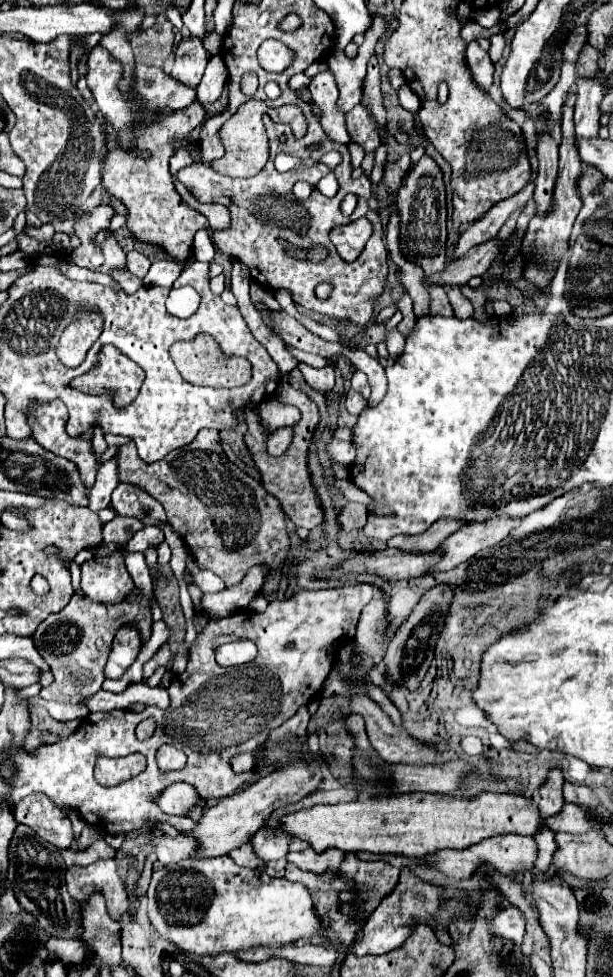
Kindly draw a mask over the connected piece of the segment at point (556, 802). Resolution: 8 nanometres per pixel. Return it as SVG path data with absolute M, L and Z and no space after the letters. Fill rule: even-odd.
M559 767L549 769L545 783L539 789L539 811L541 817L549 817L561 811L563 799L563 771Z

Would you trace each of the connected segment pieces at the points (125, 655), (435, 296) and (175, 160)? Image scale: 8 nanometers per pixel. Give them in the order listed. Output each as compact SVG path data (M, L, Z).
M121 625L115 633L115 641L105 665L105 679L121 679L131 663L137 659L141 647L141 631L135 629L135 625Z
M431 285L431 289L427 289L427 291L431 295L431 303L429 303L429 313L431 315L453 315L453 307L451 307L443 287Z
M181 149L181 151L177 151L177 153L171 157L171 173L173 173L173 175L177 173L177 169L179 169L179 167L187 167L187 165L191 165L191 163L193 163L193 159L191 159L191 157L187 157L187 155L189 155L189 153Z

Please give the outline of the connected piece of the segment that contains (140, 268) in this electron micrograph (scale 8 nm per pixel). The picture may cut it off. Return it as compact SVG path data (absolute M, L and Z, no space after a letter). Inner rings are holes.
M133 249L133 251L129 251L127 253L127 269L133 273L133 275L137 275L139 279L143 279L145 277L145 273L149 271L149 267L151 267L151 263L149 263L149 259L143 255L143 253L139 253L137 249Z

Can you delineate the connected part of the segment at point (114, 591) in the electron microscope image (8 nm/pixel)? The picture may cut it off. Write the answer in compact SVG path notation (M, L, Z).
M125 551L93 557L81 565L81 591L91 601L119 605L133 589L135 583L125 567Z

